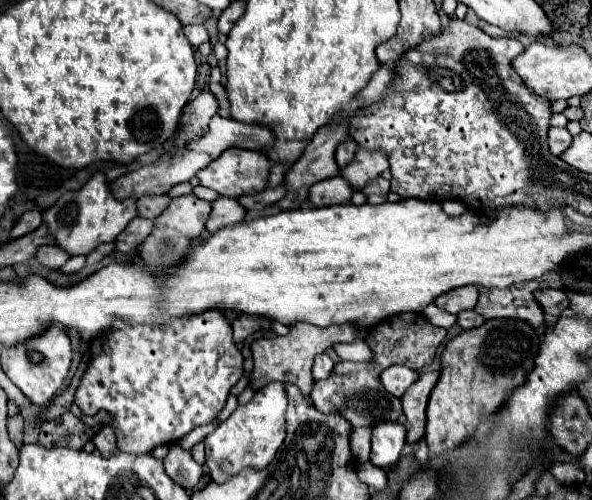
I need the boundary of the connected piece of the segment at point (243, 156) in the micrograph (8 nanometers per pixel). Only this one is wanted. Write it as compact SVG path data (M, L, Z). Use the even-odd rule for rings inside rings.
M228 149L216 161L212 161L206 169L198 171L200 185L218 191L224 197L240 197L240 195L254 195L260 193L268 185L272 161L262 151L248 151L248 149Z

